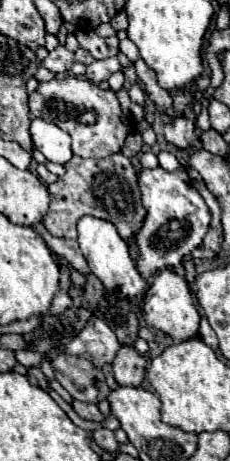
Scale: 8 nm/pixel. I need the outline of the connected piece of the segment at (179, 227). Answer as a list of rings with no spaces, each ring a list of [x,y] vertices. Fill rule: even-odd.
[[[162,166],[142,168],[138,174],[138,182],[142,190],[142,202],[148,212],[142,230],[136,234],[140,256],[138,270],[144,278],[148,278],[154,270],[172,266],[174,272],[184,276],[182,258],[202,244],[210,228],[210,210],[200,192],[194,188],[186,168],[178,168],[174,172],[168,172]]]

